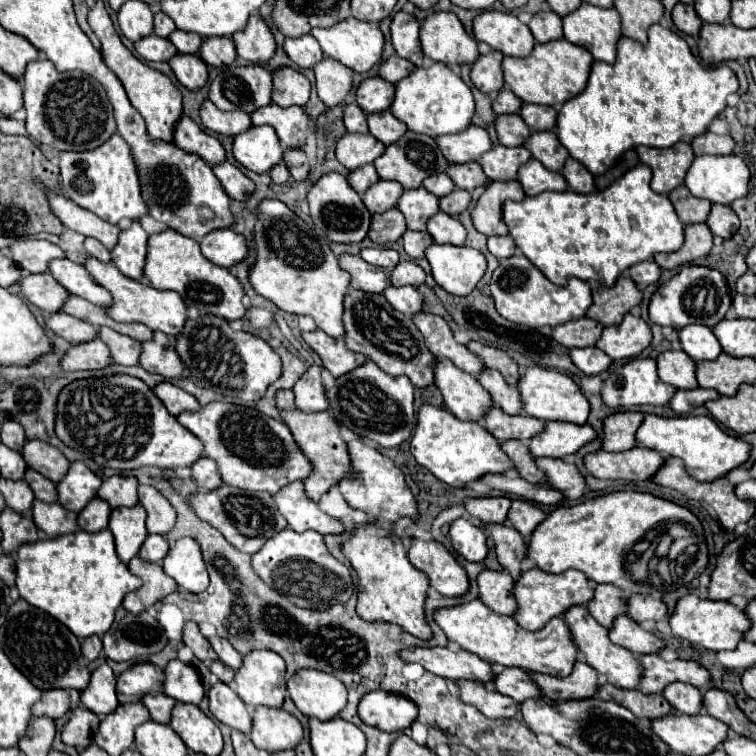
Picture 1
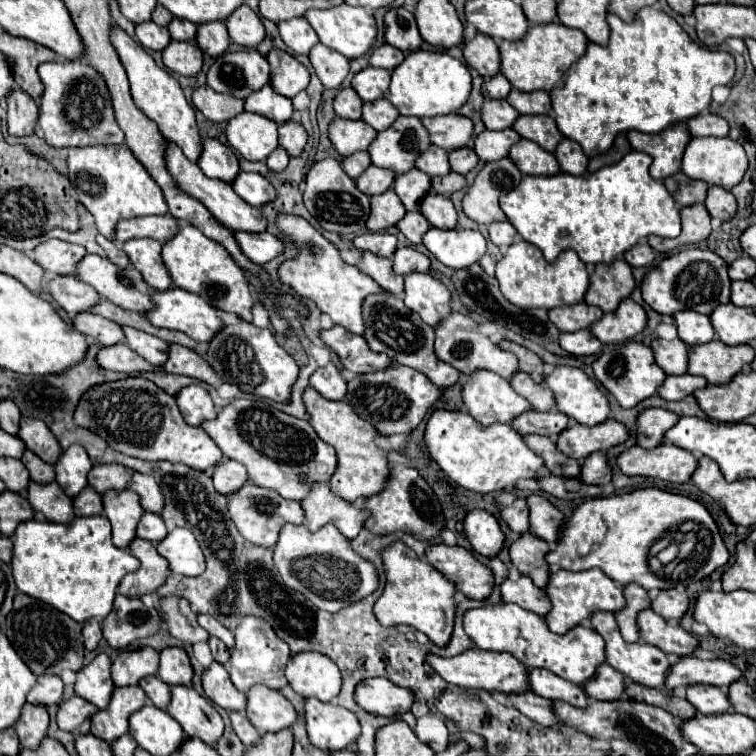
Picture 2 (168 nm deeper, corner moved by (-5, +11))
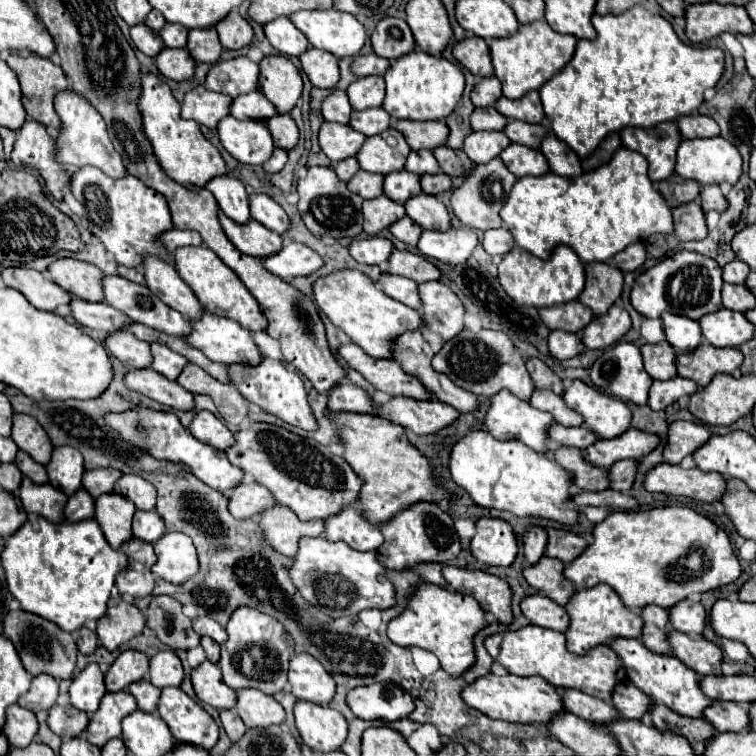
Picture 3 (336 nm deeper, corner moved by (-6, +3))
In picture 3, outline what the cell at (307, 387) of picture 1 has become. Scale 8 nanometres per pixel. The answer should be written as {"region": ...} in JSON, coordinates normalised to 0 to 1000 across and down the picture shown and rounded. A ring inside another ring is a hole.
{"region":[[[452,507],[437,517],[434,541],[442,546],[447,546],[447,544],[492,546],[492,522],[476,512]]]}

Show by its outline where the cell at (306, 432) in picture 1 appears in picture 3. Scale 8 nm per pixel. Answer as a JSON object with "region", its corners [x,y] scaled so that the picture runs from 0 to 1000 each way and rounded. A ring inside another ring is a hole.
{"region":[[[437,546],[437,554],[450,567],[455,607],[481,634],[474,671],[492,694],[516,689],[519,681],[540,668],[550,668],[550,663],[571,663],[579,668],[595,663],[598,655],[587,644],[577,642],[569,607],[563,607],[540,583],[534,565],[508,557],[505,552],[479,546]]]}

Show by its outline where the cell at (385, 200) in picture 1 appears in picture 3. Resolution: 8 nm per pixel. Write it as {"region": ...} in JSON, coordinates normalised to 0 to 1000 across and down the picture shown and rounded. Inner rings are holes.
{"region":[[[476,226],[458,245],[460,245],[460,250],[466,255],[476,258],[479,263],[495,263],[495,261],[505,258],[505,242],[508,242],[508,234],[505,231]]]}

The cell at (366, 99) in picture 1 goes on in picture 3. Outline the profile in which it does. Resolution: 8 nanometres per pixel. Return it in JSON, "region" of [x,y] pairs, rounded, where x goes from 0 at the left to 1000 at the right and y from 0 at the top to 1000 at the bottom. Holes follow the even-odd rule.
{"region":[[[492,99],[471,104],[460,118],[460,131],[468,144],[489,144],[503,142],[508,134],[508,102]]]}

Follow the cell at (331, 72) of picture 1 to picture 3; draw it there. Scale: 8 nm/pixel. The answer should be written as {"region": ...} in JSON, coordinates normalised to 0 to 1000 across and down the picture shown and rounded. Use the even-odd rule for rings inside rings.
{"region":[[[407,62],[397,75],[399,94],[407,99],[410,110],[423,118],[442,118],[450,102],[447,94],[447,78],[439,75],[439,70]]]}

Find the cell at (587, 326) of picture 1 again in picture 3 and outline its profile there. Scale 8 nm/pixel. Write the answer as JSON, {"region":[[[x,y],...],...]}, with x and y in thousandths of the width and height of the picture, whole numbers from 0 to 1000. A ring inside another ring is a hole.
{"region":[[[751,398],[751,403],[730,403],[725,409],[714,409],[712,414],[725,435],[743,435],[754,440],[765,440],[786,419],[783,409],[778,409],[767,398]]]}

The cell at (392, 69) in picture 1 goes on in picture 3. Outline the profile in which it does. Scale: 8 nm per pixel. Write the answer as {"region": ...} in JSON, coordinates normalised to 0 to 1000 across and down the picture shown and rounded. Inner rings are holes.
{"region":[[[495,70],[489,73],[471,73],[466,86],[463,86],[463,94],[471,99],[471,102],[487,102],[487,99],[508,99],[511,91],[513,91],[516,81],[508,78],[508,75],[500,75]]]}

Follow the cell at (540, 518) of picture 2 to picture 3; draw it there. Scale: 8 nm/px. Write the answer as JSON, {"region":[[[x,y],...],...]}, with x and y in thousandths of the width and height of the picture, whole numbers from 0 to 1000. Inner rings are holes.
{"region":[[[725,700],[725,724],[722,724],[722,737],[733,737],[746,742],[749,747],[757,745],[767,729],[778,724],[778,716],[759,708],[757,702],[746,700]]]}

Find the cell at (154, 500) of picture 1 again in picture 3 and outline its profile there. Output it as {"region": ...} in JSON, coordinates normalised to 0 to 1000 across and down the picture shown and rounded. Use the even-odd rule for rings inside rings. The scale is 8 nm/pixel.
{"region":[[[161,628],[153,639],[153,649],[177,663],[180,673],[201,676],[206,671],[206,647],[185,628]]]}

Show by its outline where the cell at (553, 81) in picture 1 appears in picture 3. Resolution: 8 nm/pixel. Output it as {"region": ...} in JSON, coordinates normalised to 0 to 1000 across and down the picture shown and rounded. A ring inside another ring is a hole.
{"region":[[[706,28],[698,33],[688,33],[685,44],[664,52],[653,52],[648,57],[648,75],[653,86],[653,99],[664,110],[664,126],[672,131],[685,131],[696,120],[714,118],[733,97],[738,97],[759,73],[762,49],[743,46],[730,41],[722,28]]]}

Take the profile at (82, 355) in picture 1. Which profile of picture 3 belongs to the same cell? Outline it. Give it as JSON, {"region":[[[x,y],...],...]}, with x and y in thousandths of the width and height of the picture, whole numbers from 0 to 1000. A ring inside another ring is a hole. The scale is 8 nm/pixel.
{"region":[[[183,488],[169,491],[164,499],[169,515],[183,517],[214,536],[222,536],[235,544],[254,544],[257,541],[257,522],[241,515],[233,504],[222,504],[217,496],[206,493],[204,488]]]}

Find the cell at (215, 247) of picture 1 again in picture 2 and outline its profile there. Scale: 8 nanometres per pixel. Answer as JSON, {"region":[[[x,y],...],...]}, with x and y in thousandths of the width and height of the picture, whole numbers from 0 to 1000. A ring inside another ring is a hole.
{"region":[[[308,306],[308,311],[311,311],[311,319],[316,321],[319,332],[327,337],[327,343],[340,351],[358,345],[361,340],[366,340],[374,332],[372,319],[353,306],[348,306],[348,308]]]}

